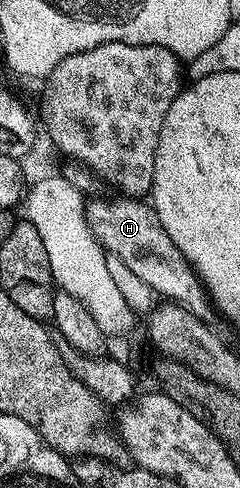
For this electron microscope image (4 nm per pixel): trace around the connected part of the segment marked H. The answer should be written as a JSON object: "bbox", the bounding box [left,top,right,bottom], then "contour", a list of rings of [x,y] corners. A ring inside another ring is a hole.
{"bbox":[85,196,208,319],"contour":[[[125,196],[113,197],[98,198],[95,202],[90,200],[85,203],[88,228],[96,236],[98,243],[106,249],[107,255],[124,260],[124,265],[135,276],[140,276],[140,280],[144,280],[144,284],[148,284],[148,288],[152,288],[155,295],[178,302],[197,318],[205,319],[206,306],[208,310],[205,287],[180,252],[180,248],[176,248],[168,232],[164,232],[160,220],[154,215],[153,205]]]}

